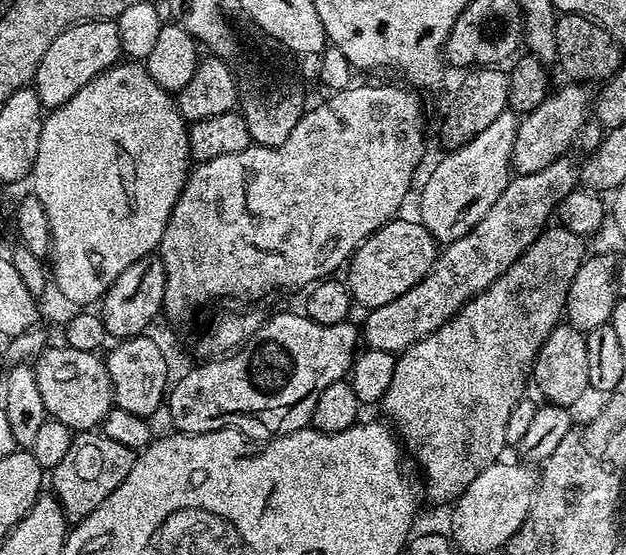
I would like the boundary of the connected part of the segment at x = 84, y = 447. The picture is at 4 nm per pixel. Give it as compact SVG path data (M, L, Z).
M100 430L82 431L74 434L71 449L63 456L59 465L51 468L53 475L52 494L57 496L59 505L63 509L66 520L80 521L95 513L119 485L131 473L135 452L127 445L119 445L119 441L111 441Z

